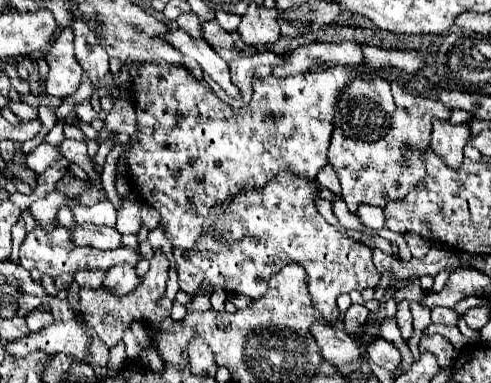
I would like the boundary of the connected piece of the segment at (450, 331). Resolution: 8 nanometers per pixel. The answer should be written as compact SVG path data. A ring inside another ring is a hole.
M431 323L424 329L423 336L440 334L450 340L458 350L463 350L468 345L468 340L462 335L457 326Z

